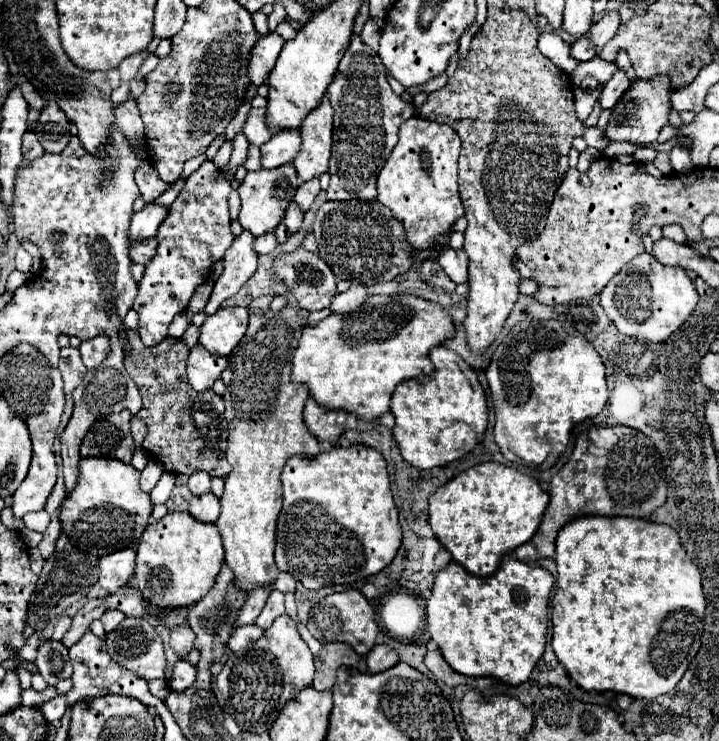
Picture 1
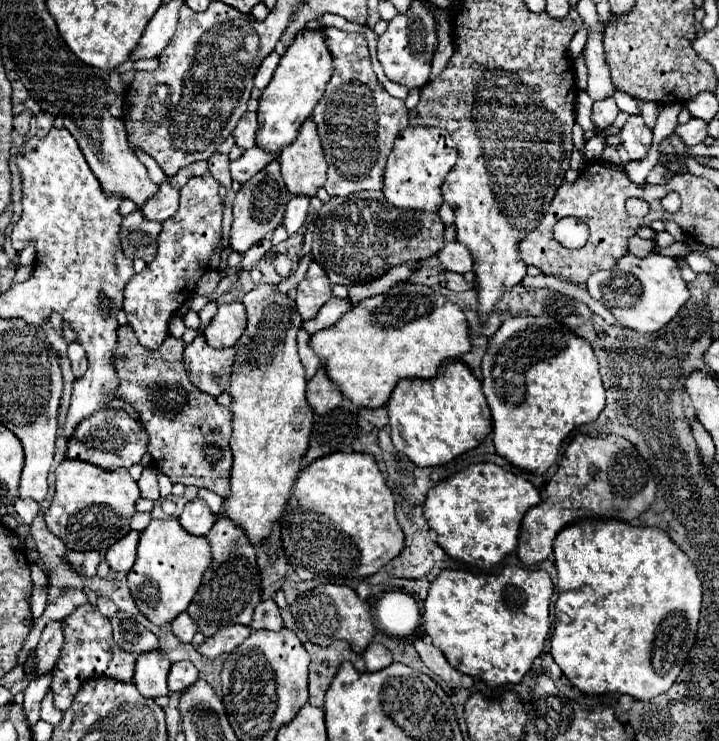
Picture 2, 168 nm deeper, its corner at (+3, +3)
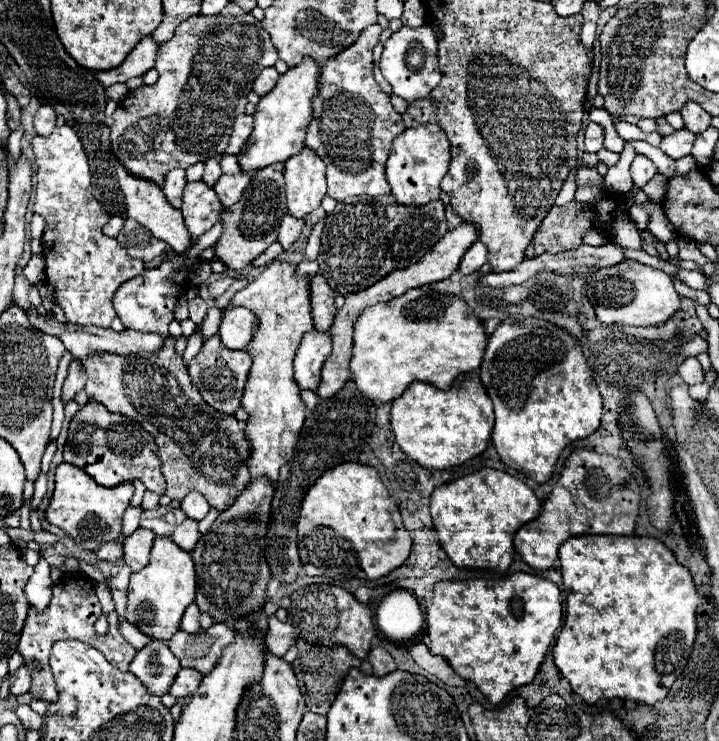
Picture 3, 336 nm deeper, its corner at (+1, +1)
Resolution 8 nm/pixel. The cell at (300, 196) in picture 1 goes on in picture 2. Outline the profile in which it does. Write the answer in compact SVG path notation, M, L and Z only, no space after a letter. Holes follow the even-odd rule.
M292 196L292 200L286 206L286 216L284 216L284 228L288 230L288 234L294 234L300 230L300 226L306 220L306 210L308 210L308 202L310 198L304 196Z

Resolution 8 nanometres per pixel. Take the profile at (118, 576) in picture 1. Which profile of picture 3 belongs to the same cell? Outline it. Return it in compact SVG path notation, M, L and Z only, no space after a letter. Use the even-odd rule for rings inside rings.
M138 528L132 536L128 536L124 542L124 564L128 564L134 572L144 568L148 562L148 554L154 544L154 538L156 534L144 528Z

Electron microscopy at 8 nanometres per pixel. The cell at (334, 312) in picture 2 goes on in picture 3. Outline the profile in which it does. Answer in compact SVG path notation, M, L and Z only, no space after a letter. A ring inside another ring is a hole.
M306 332L302 344L294 358L294 380L298 382L300 390L318 390L320 384L320 370L324 360L330 356L332 340L324 332Z

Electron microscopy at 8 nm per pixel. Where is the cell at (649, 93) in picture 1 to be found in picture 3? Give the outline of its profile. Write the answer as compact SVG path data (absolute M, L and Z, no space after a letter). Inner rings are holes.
M636 156L634 162L632 162L632 182L634 182L634 188L640 190L644 188L644 184L656 174L656 166L652 160L648 160L646 156Z

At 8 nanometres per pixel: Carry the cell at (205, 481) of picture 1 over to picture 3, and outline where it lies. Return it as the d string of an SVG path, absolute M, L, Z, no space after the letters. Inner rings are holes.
M190 492L190 494L182 500L182 506L180 506L180 508L182 508L184 514L186 514L188 518L192 518L192 520L202 520L202 518L208 514L208 510L210 510L206 498L204 498L202 494L198 494L198 492Z

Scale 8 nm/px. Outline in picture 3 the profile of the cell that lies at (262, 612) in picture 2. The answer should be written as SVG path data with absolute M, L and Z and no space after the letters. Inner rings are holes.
M276 616L268 618L268 634L266 634L266 646L272 654L284 656L288 648L296 642L296 632L290 624L280 622Z

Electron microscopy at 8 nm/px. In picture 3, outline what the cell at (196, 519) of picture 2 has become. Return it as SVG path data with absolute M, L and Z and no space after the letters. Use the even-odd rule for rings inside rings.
M184 520L180 526L176 526L176 530L174 530L174 534L172 534L172 540L174 540L174 544L178 544L182 550L186 550L186 552L190 552L194 546L196 546L196 542L198 542L198 538L200 538L200 532L198 532L198 522L196 520Z

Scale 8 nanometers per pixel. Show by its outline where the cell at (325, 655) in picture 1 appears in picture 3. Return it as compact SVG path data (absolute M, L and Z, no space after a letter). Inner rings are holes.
M296 640L296 646L298 646L298 658L292 662L292 668L294 668L294 674L298 678L300 692L306 698L306 708L310 712L316 712L316 714L328 714L330 704L334 702L336 694L340 692L342 680L346 678L350 668L360 664L360 660L356 656L352 656L346 646L326 648L326 646L308 644L304 640Z

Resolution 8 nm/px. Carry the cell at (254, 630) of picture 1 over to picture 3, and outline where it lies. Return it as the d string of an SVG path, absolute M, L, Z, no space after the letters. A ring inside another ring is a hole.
M216 622L208 630L200 630L196 634L178 630L170 638L168 648L174 652L184 668L194 668L202 674L208 674L216 666L222 648L228 646L232 640L234 632L226 624Z

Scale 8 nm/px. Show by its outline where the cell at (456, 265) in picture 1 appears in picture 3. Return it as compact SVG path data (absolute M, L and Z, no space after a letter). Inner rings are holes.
M478 240L478 242L474 242L472 246L470 246L470 250L464 254L464 258L462 258L462 262L460 262L460 272L462 274L472 274L472 272L478 272L480 268L482 268L482 264L486 262L486 254L488 254L488 250L486 250L486 246Z

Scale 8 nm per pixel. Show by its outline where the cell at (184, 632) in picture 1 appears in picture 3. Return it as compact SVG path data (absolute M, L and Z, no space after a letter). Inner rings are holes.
M190 604L188 608L186 608L186 612L184 612L184 618L182 618L182 630L184 632L190 632L190 634L194 634L194 632L198 632L200 630L200 610L198 610L198 606L196 604Z

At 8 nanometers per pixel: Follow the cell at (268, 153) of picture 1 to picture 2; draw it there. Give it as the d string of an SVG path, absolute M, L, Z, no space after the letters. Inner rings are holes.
M260 146L244 150L244 154L230 164L232 178L238 182L246 182L256 172L260 172L264 166L268 166L268 162L272 160L276 160L276 154L268 154L266 150L260 150Z

